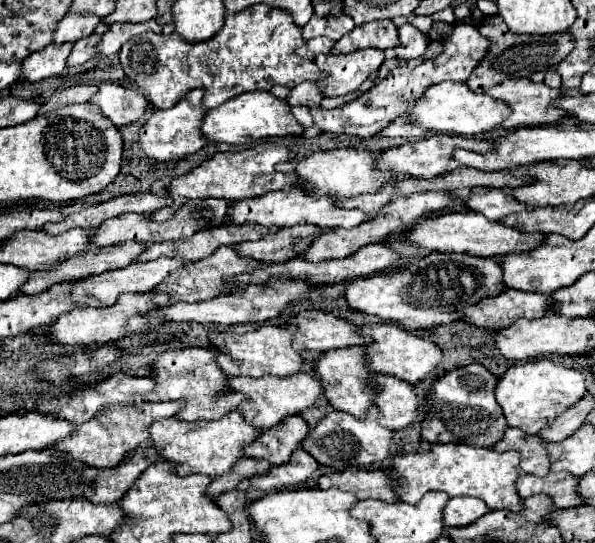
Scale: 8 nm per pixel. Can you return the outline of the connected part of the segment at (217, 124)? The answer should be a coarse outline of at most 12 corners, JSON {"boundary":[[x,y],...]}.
{"boundary":[[245,92],[207,112],[209,142],[303,136],[287,100]]}

